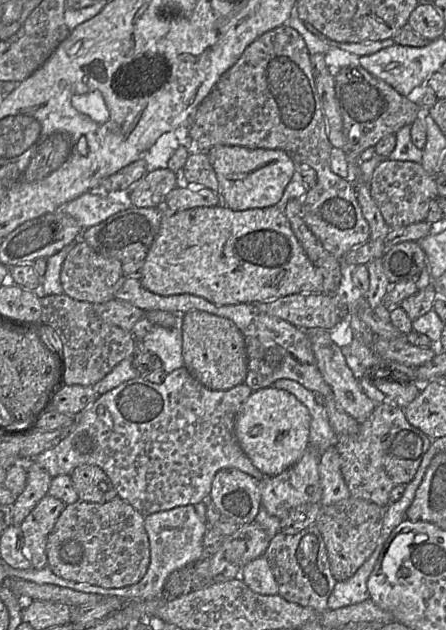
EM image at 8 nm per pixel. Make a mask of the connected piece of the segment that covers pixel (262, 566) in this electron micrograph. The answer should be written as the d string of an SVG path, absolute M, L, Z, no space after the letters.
M265 556L249 562L239 576L255 593L262 595L278 594L278 584Z

